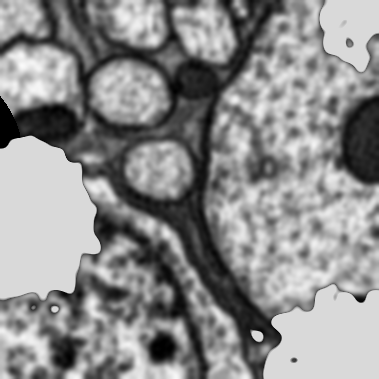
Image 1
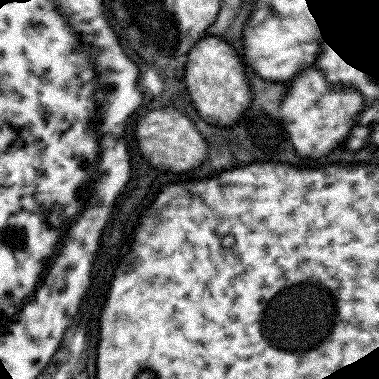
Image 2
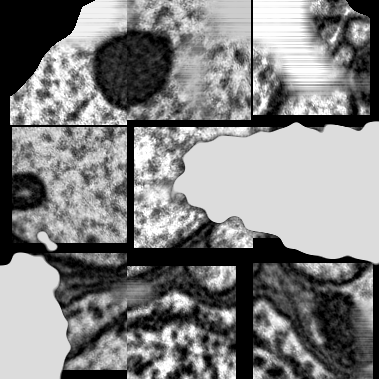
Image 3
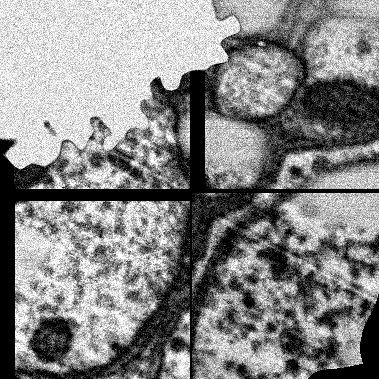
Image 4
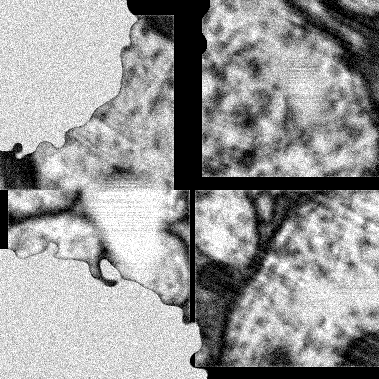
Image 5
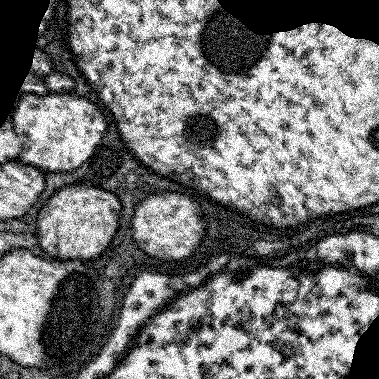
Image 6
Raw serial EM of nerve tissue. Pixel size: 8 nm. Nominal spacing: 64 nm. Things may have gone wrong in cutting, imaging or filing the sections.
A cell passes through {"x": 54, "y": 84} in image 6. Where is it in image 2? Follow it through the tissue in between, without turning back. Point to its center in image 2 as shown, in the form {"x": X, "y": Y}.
{"x": 359, "y": 136}

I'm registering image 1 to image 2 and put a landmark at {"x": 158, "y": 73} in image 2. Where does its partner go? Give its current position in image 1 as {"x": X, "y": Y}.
{"x": 86, "y": 149}

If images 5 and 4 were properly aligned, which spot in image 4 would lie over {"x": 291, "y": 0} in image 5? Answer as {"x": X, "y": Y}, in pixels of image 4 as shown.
{"x": 300, "y": 184}

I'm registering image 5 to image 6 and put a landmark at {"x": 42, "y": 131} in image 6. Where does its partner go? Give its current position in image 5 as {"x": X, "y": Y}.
{"x": 216, "y": 206}

